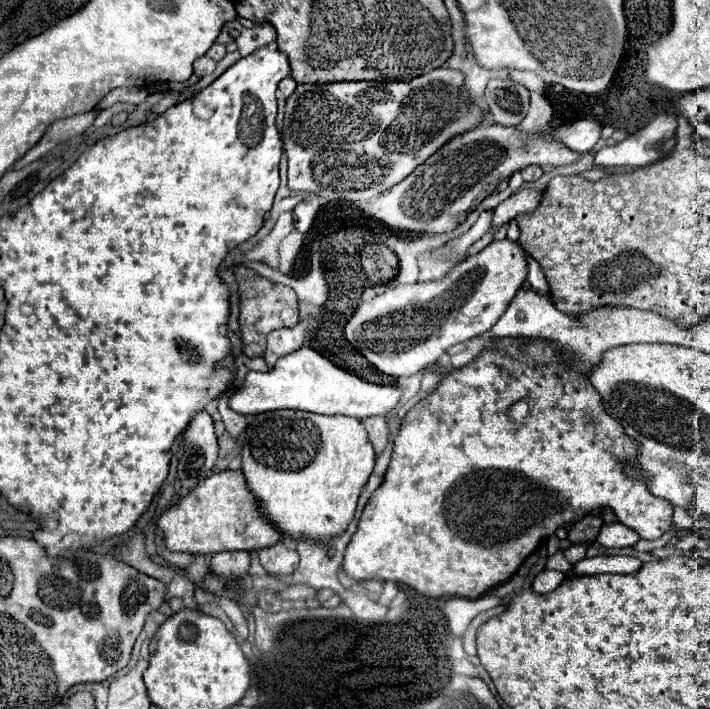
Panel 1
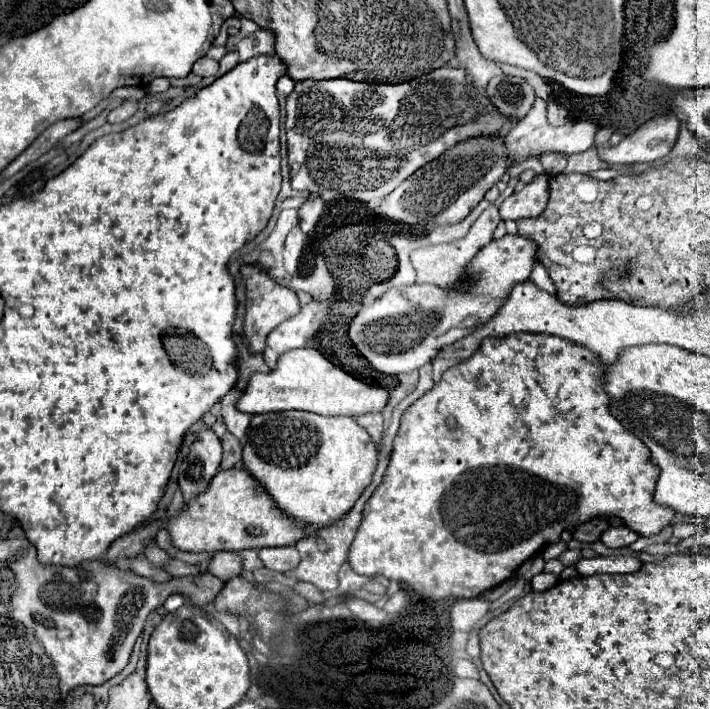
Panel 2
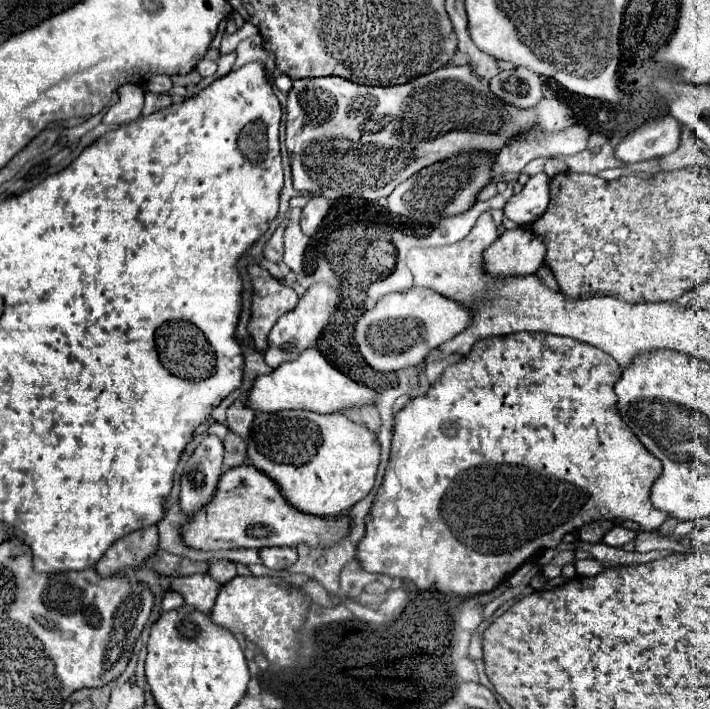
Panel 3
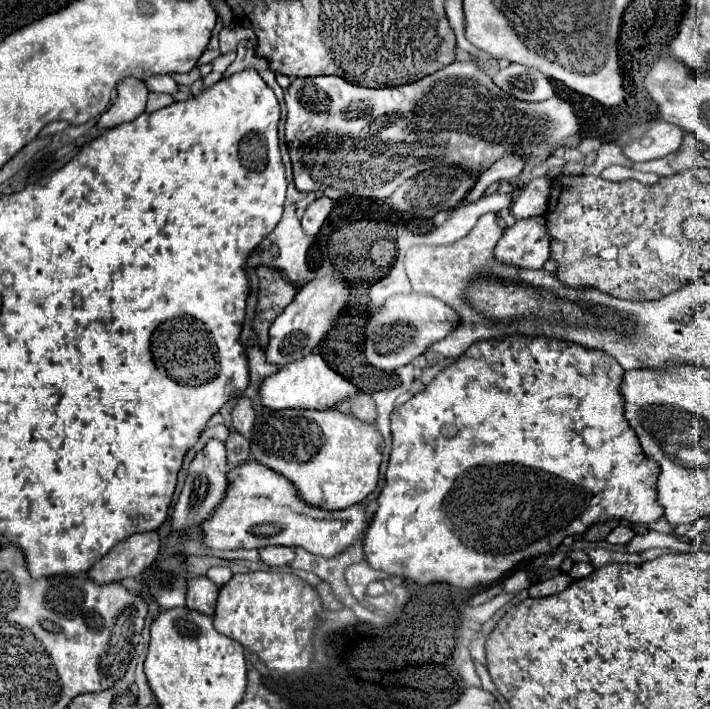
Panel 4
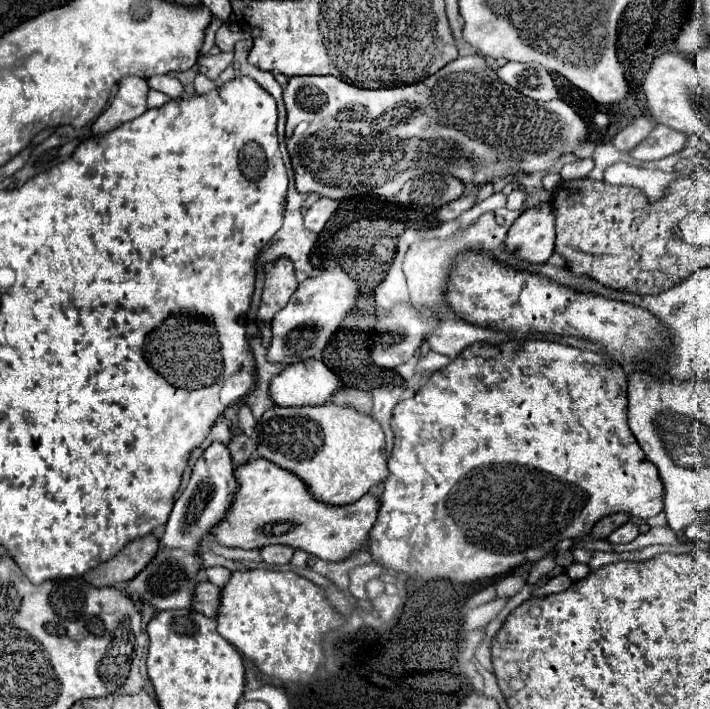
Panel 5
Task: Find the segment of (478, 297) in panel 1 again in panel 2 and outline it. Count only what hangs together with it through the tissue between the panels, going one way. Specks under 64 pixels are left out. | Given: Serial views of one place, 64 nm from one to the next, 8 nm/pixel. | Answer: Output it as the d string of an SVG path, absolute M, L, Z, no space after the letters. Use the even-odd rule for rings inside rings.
M506 234L500 240L492 240L486 244L474 260L466 266L464 276L458 280L454 288L440 288L432 284L412 284L412 286L402 286L402 288L392 288L380 298L376 298L374 304L362 306L360 312L354 316L348 328L348 336L352 344L362 352L362 356L382 374L404 374L404 372L414 372L422 368L424 364L432 362L436 354L444 348L450 346L464 336L472 334L478 326L486 324L504 304L508 294L518 282L528 280L532 266L536 262L536 244L528 238L522 236L512 236Z

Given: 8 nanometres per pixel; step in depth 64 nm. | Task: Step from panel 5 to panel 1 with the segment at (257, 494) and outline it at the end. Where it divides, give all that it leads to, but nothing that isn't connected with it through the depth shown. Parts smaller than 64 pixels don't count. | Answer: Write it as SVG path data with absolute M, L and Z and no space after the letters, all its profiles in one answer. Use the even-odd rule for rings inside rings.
M224 470L214 472L210 478L198 482L186 496L178 500L170 510L166 510L158 528L164 532L164 546L172 552L188 554L218 554L224 550L258 550L280 542L280 536L260 520L256 504L248 500L248 490L244 488L244 474Z

